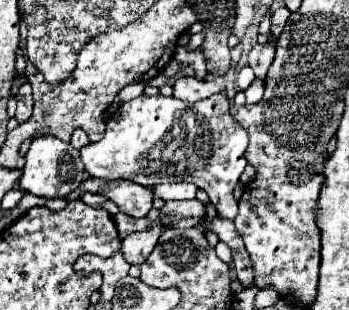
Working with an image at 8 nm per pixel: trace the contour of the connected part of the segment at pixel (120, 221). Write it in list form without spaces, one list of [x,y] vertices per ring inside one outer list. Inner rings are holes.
[[[118,212],[118,214],[114,216],[114,222],[116,222],[116,226],[118,226],[118,234],[120,234],[122,238],[124,238],[126,234],[134,232],[134,230],[142,230],[142,228],[148,226],[148,220],[144,220],[144,218],[136,220],[136,218],[126,216],[126,214],[122,214],[122,212]]]

